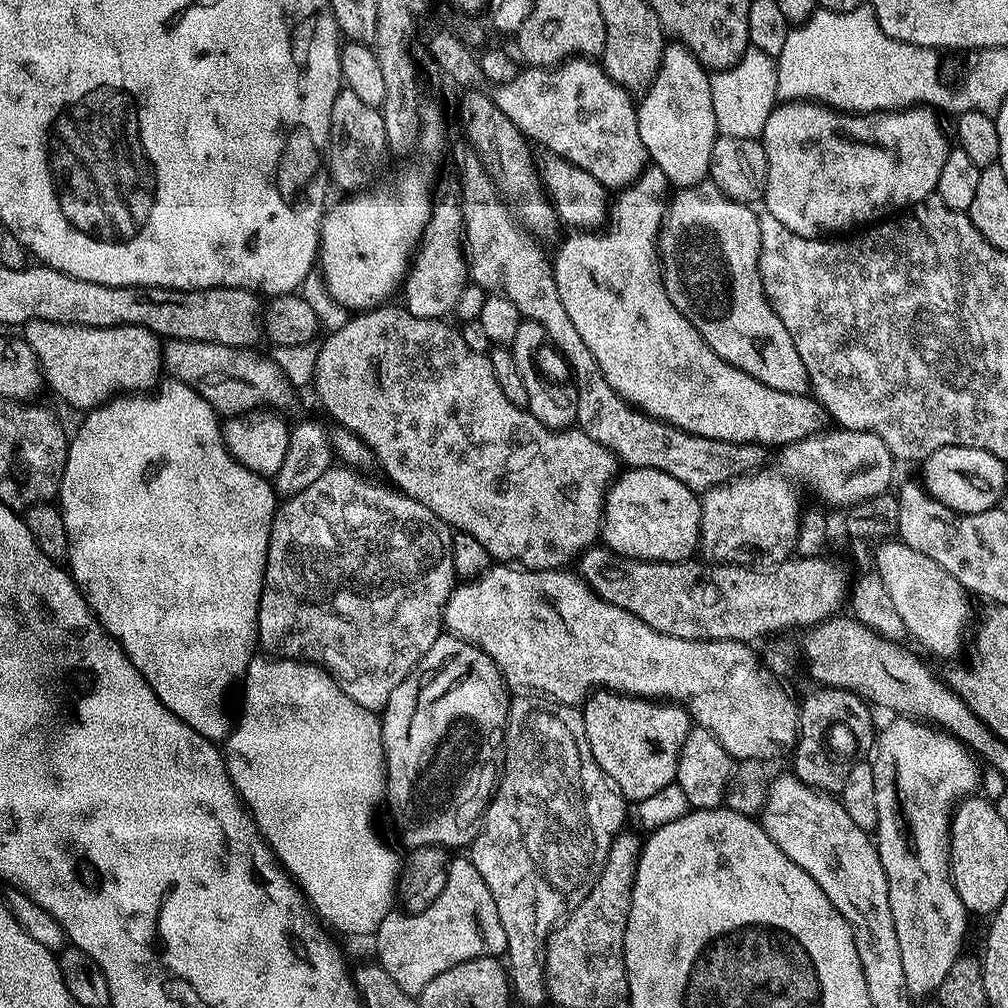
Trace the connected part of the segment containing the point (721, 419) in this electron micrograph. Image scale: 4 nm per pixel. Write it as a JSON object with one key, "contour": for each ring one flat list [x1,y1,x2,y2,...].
{"contour":[[655,166,645,168,630,187,617,195,620,196,617,200,615,197,611,201,610,223,606,230,599,234,592,230,577,231,557,250,556,260,554,256,552,277,558,286,558,298,562,298,562,307,570,322,574,322,578,338,582,338,582,342,586,342,586,350,594,354,600,373,631,407,696,436,735,444,783,446,825,431,826,413,819,400,808,394,786,394,747,376,718,355,704,341,702,334,698,334,696,327,670,302,664,289,658,247,666,207,660,196,667,197,669,192,666,174]]}

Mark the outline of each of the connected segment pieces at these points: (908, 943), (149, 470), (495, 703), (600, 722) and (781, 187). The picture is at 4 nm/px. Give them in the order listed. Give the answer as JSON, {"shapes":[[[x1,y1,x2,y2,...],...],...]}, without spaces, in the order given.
{"shapes":[[[892,718,881,732,879,729,870,763,874,770,874,799,878,801,874,843,886,874,890,914,894,918,894,934,898,934,898,950,902,953,908,994,912,998,935,994,942,982,946,982,950,966,954,966,962,954,963,948,960,947,964,944,970,921,970,913,962,906,962,898,958,898,958,890,952,885,950,842,956,805,977,791,977,761,955,736,949,736,939,727,916,718]],[[170,382,168,384,169,385,162,392,157,391,155,394,136,394,131,398,113,398,108,401,106,406,91,409,90,414,85,415,88,417,85,418,84,425,77,430,76,436,74,432,74,438,69,439,68,464,64,467,62,482,60,483,60,495,58,497,58,507,62,514,62,522,66,522,66,534,68,535,66,564,70,569,72,581,79,586,80,593,86,598,90,610,96,615,100,625,120,643,120,649,128,655,130,662,134,662,138,674,142,674,146,678,150,690,154,690,154,694,158,694,162,706,166,706,166,710,178,714,178,718,182,718,182,722,186,722,194,730,198,730,198,734,202,734,202,738,206,738,213,742,223,742,228,739,228,735,232,732,234,727,234,712,233,709,232,712,228,709,228,695,231,694,232,687,234,687,235,684,237,687,238,681,248,669,248,663,254,658,255,652,252,651,257,651,258,648,258,610,260,609,260,595,262,594,262,586,264,585,264,571,266,570,266,558,268,557,270,530,272,529,272,519,276,516,278,497,273,481,269,479,269,477,254,474,254,470,242,466,230,455,230,453,228,453,228,447,224,444,221,417,218,415,215,408,209,406,206,402,206,398,202,398,194,389,185,384,179,382]],[[451,634,439,636,416,663,416,669,390,694,390,702,382,713,386,808,388,804,408,846,439,844,455,850,476,839,484,809,498,783,509,703,510,689,496,663,469,640]],[[596,690,583,701,582,711,586,742,590,742,590,750,598,766,606,773,625,801,639,802,650,798,650,794,658,794,658,790,675,781,678,754,682,750,682,742,686,742,686,734,690,727,690,717,683,708,671,702,657,702,647,698,625,696,619,692]],[[807,99,777,103,766,118,762,137,768,167,763,207,774,214,786,230,813,238,844,234,851,224,868,226,897,210,911,208,935,193,942,162,946,162,950,151,950,136,944,133,939,118,928,106,911,106,898,112,853,114]]]}

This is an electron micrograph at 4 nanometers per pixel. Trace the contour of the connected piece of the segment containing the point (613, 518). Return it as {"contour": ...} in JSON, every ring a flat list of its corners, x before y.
{"contour":[[628,468,613,479,604,497,603,543,629,560,661,564,691,561,700,542,700,502,697,493,662,470]]}

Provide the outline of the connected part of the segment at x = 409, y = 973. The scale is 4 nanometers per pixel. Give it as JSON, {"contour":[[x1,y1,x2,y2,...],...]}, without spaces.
{"contour":[[471,858,453,859,449,863,446,886,442,894,438,894,438,898,430,901,427,908,423,908,421,912,404,912,393,910,386,914,386,918,382,918,378,930,374,933,377,956,375,959,380,967,386,970,386,974,394,978,395,984,413,998,419,997,420,992,426,990,426,982,438,978,438,974,450,970,450,966,458,966,458,962,483,956,500,958,508,951,506,930,502,930,502,918,498,918,498,906,494,906,494,894,490,894,490,886,482,882,482,874,478,874]]}

